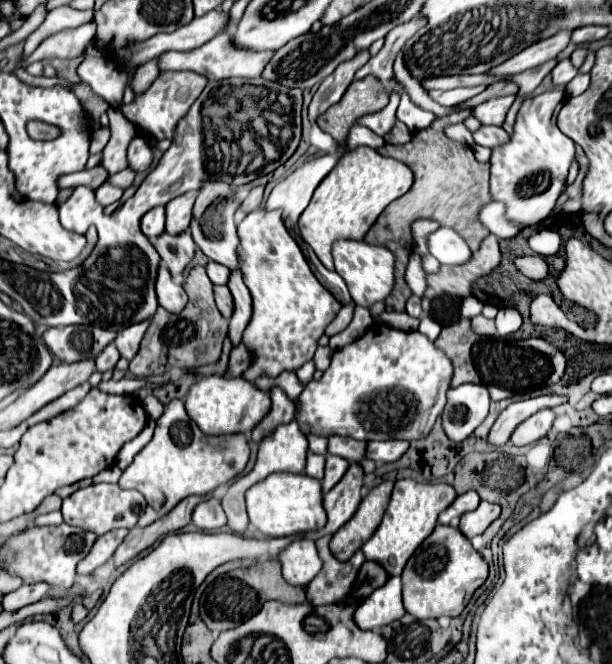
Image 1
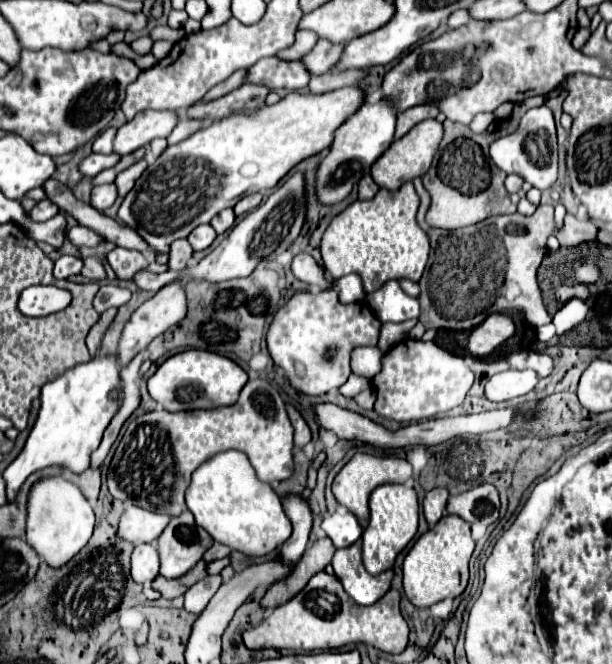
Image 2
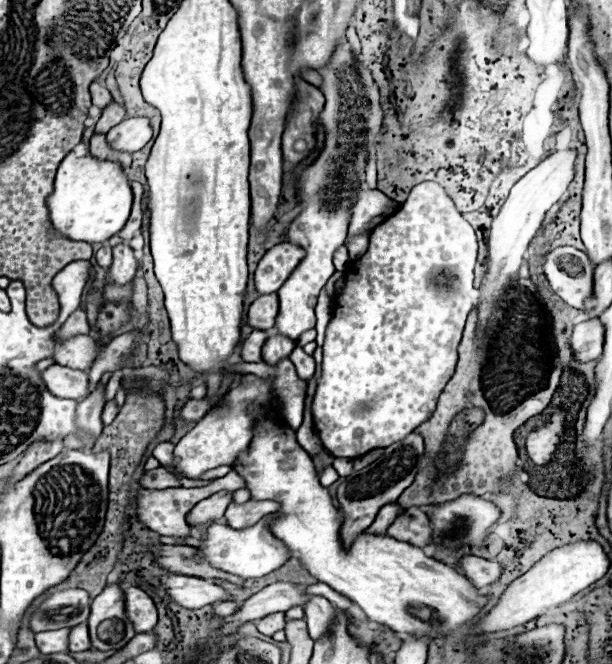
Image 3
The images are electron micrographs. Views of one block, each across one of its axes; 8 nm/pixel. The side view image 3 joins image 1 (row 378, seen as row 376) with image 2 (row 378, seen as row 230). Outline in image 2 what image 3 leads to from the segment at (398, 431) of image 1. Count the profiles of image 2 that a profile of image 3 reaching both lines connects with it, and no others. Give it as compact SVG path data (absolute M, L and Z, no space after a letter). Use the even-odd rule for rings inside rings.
M406 338L404 342L400 342L398 346L394 346L392 350L388 350L384 354L384 358L382 358L382 370L378 372L378 376L372 378L372 388L376 390L374 412L378 416L394 420L394 422L404 422L404 424L422 422L422 420L434 418L438 414L444 414L444 412L460 406L464 402L464 396L470 390L472 382L474 382L474 372L466 366L464 358L454 356L454 354L442 350L434 342Z

